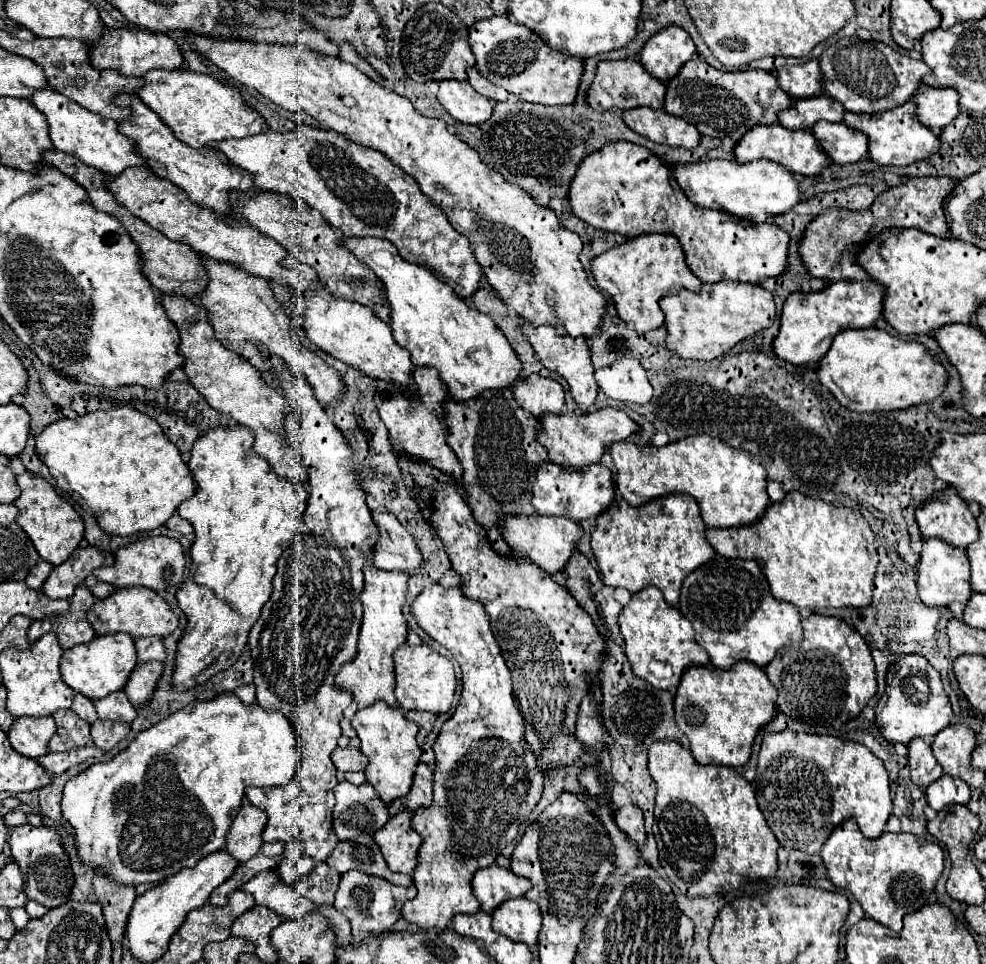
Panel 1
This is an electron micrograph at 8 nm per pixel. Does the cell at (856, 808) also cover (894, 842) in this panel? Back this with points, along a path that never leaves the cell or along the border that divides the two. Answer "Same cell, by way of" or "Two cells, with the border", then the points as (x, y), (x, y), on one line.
Two cells, with the border (820, 854), (825, 841), (846, 820), (857, 822), (858, 830), (861, 830), (864, 838), (868, 840), (878, 839), (886, 832)

